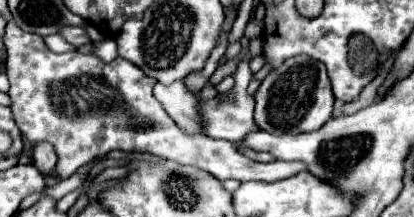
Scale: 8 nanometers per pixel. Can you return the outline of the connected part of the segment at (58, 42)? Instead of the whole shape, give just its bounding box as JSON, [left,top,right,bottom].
[46,34,76,52]

